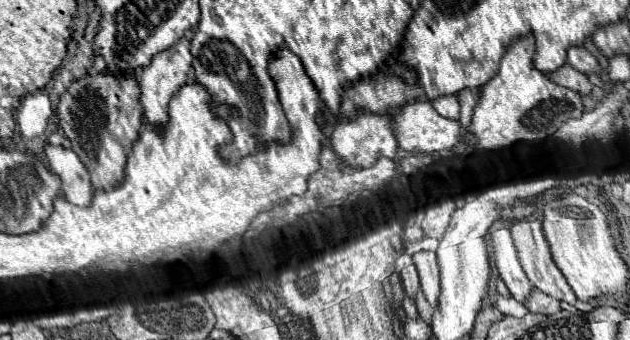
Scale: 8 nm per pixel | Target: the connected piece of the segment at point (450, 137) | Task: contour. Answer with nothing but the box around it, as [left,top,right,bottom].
[393,101,463,153]

